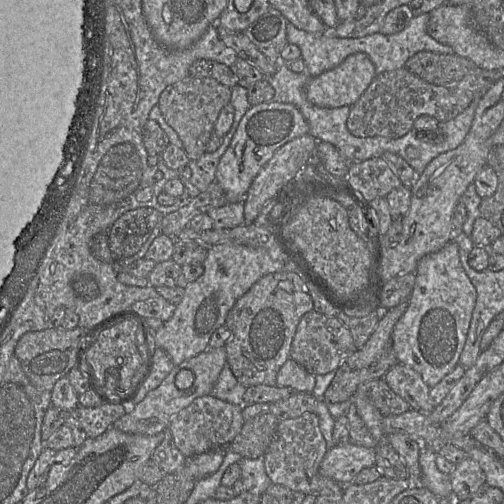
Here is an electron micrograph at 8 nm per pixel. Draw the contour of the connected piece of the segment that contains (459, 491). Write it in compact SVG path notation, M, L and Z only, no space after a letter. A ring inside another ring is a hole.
M468 456L455 465L454 471L450 474L452 489L456 498L462 501L486 483L486 475L479 464Z

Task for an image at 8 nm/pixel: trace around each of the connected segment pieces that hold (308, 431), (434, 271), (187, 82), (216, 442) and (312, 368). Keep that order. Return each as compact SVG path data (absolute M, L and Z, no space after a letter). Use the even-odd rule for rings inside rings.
M307 412L297 418L279 421L273 439L265 452L265 471L272 484L289 488L305 495L326 495L343 492L344 486L319 474L319 466L327 453L326 441L319 427L319 418L313 412Z
M448 242L441 250L421 258L415 271L415 284L408 299L408 308L392 332L393 348L398 362L419 372L432 388L459 363L476 304L477 291L466 274L456 242Z
M187 76L167 86L161 93L158 106L167 124L177 133L190 160L199 159L214 132L222 108L230 103L231 88L213 78Z
M212 395L196 398L190 405L172 416L168 430L175 446L186 458L227 447L244 424L243 406L231 404Z
M312 310L304 314L297 325L290 358L311 374L322 375L336 371L356 350L351 331L337 316L327 316Z

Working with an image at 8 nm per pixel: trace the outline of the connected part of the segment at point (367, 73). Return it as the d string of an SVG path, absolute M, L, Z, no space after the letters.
M363 52L349 55L341 64L310 79L306 96L320 108L352 106L375 78L375 67Z

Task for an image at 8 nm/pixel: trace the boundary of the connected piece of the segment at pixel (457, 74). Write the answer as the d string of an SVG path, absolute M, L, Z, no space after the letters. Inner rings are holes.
M420 51L410 57L404 67L433 85L458 81L477 67L471 60L453 54Z

